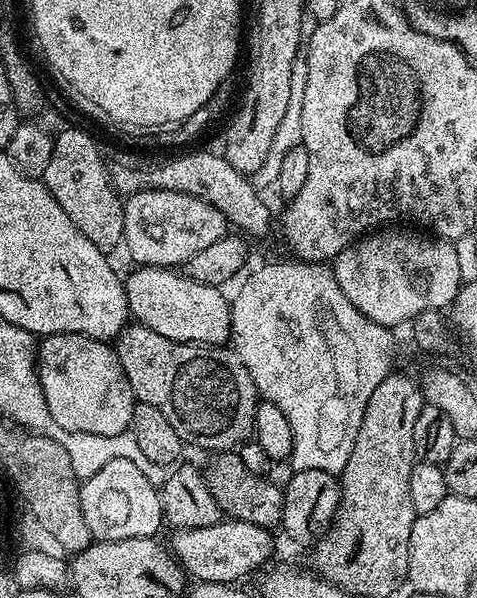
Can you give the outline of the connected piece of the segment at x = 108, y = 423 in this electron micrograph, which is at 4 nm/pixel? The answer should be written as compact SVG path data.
M51 333L41 338L36 364L48 415L64 431L120 435L129 430L136 398L113 344L75 333Z

